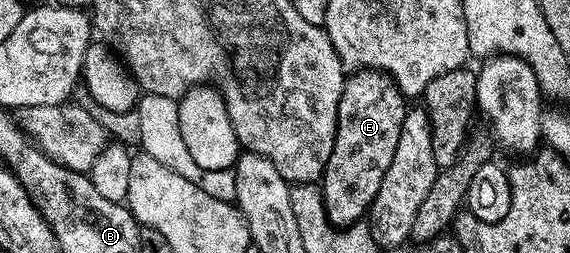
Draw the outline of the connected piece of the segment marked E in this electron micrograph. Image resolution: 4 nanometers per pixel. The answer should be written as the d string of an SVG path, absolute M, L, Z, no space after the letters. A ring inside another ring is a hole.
M357 71L346 80L337 104L337 138L319 182L330 225L355 225L368 214L395 154L406 110L406 98L390 76L380 71Z

